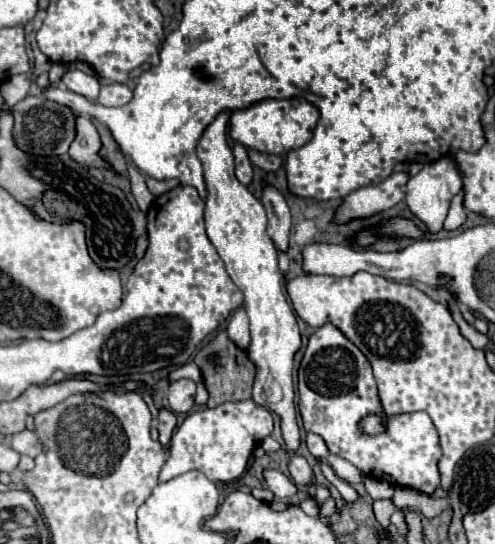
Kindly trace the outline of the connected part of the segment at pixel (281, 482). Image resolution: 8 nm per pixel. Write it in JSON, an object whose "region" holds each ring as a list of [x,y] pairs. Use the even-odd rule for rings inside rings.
{"region":[[[265,471],[265,483],[267,487],[275,493],[277,499],[287,499],[287,497],[293,497],[295,491],[297,491],[297,485],[283,473],[279,471]]]}

